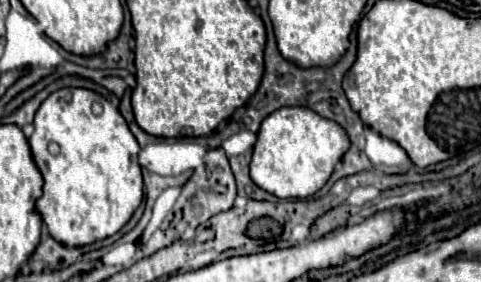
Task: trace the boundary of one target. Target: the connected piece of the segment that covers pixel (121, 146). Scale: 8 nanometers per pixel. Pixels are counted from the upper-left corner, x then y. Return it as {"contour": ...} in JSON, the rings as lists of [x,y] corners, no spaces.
{"contour":[[[60,88],[52,92],[34,116],[30,150],[44,176],[44,194],[36,208],[46,222],[50,236],[66,246],[84,246],[116,234],[142,202],[142,170],[138,164],[138,142],[124,116],[104,96],[88,88]]]}

